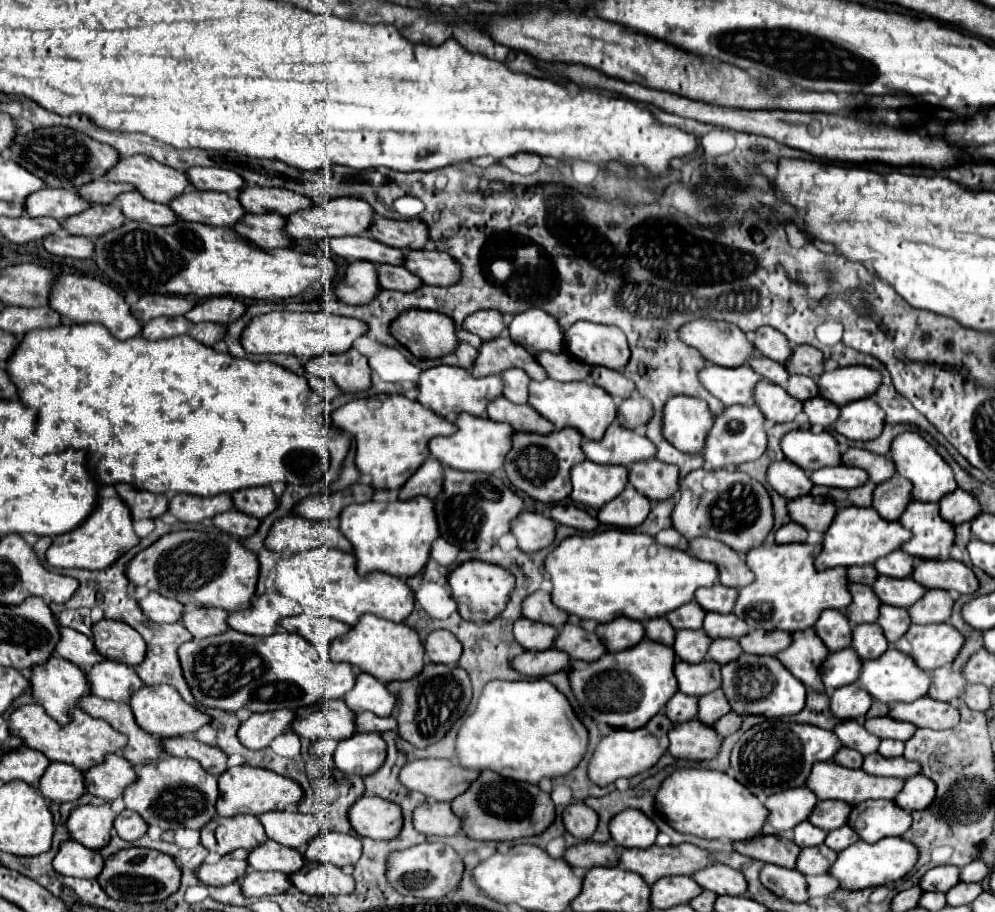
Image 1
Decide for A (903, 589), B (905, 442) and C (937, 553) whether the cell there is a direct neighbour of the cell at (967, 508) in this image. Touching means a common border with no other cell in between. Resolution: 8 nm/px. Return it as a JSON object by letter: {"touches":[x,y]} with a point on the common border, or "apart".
{"A":"apart","B":{"touches":[946,494]},"C":{"touches":[943,517]}}

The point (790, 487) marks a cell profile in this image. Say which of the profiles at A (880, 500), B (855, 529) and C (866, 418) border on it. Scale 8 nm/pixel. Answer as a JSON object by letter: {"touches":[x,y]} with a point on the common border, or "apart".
{"A":"apart","B":"apart","C":"apart"}

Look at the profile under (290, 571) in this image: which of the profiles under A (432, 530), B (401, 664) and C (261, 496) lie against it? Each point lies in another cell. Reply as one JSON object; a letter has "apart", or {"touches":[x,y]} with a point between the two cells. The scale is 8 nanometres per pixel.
{"A":{"touches":[373,571]},"B":{"touches":[378,617]},"C":"apart"}

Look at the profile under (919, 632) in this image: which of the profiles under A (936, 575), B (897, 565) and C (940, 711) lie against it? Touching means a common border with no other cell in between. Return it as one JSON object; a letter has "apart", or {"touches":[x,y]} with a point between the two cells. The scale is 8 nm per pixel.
{"A":"apart","B":"apart","C":"apart"}

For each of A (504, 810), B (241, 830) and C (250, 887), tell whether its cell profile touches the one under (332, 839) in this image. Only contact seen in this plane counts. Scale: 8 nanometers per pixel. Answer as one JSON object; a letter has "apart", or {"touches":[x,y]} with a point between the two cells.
{"A":"apart","B":"apart","C":"apart"}

